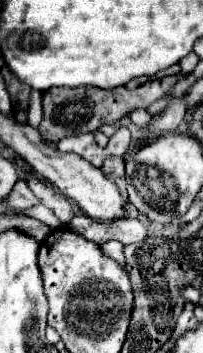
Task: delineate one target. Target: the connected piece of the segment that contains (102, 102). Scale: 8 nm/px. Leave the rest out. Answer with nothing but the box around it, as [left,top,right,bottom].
[38,74,182,144]

